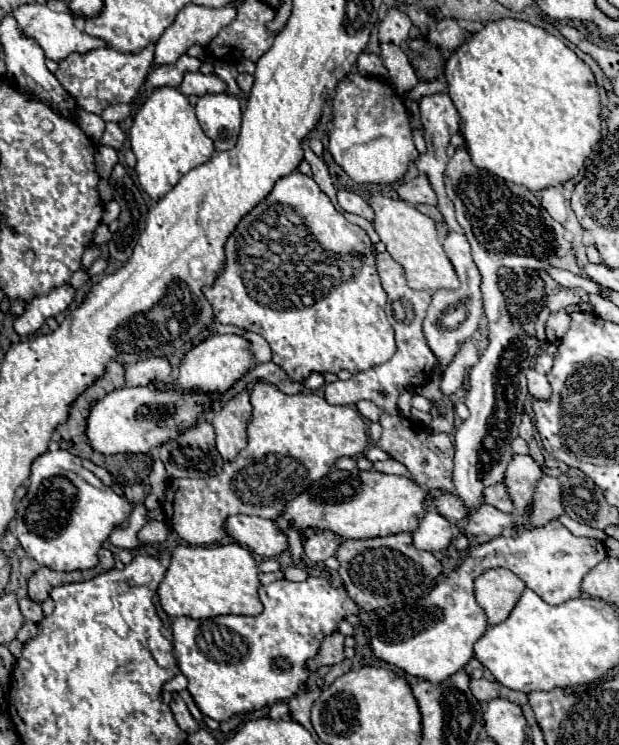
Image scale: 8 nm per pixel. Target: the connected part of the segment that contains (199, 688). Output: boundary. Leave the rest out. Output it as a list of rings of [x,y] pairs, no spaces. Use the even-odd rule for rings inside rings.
[[[313,575],[301,583],[281,579],[265,585],[259,589],[259,599],[263,613],[257,617],[177,617],[171,623],[173,653],[181,673],[189,681],[187,689],[201,713],[215,721],[257,711],[301,693],[309,679],[303,663],[317,653],[327,635],[337,631],[343,615],[357,613],[357,605],[343,587],[331,587],[327,579]]]

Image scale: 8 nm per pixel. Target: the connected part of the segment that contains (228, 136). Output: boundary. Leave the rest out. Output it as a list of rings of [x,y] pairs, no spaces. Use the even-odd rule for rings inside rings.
[[[203,95],[195,113],[201,129],[215,143],[215,151],[233,149],[241,129],[241,103],[235,95]]]

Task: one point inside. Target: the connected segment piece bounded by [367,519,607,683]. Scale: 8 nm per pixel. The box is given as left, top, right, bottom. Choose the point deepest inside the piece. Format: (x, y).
(431, 640)

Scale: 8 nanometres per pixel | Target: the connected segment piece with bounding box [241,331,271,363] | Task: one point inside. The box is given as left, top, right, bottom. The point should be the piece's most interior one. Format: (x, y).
(259, 347)

